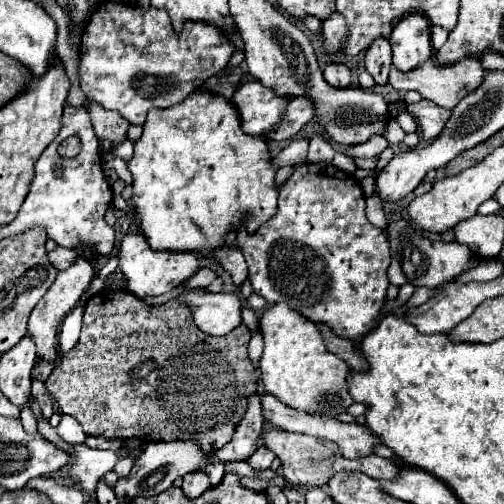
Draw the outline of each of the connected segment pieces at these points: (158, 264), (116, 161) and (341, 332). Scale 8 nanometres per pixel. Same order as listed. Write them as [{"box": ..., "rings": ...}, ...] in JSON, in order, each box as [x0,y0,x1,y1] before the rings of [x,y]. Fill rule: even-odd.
[{"box":[120,232,198,298],"rings":[[[142,232],[126,234],[120,244],[120,272],[128,280],[128,290],[138,298],[160,296],[172,288],[184,284],[198,272],[198,256],[194,252],[170,252],[170,250],[152,250]]]},{"box":[103,155,132,185],"rings":[[[105,155],[103,160],[103,169],[114,169],[120,179],[122,179],[127,185],[132,184],[132,175],[127,169],[126,162],[121,158],[114,155]]]},{"box":[236,162,390,340],"rings":[[[302,162],[302,164],[296,164],[290,178],[284,184],[280,184],[280,188],[278,188],[278,212],[268,222],[264,222],[256,232],[248,232],[246,226],[240,224],[238,226],[236,246],[240,248],[240,252],[246,258],[246,264],[248,264],[248,270],[250,270],[250,282],[252,282],[254,292],[264,296],[270,304],[284,302],[292,310],[296,310],[296,312],[304,314],[306,318],[310,318],[312,322],[326,322],[338,336],[350,338],[350,340],[360,340],[366,332],[370,332],[374,328],[374,320],[380,314],[380,308],[382,308],[382,304],[386,300],[386,288],[390,284],[388,278],[386,278],[386,268],[390,264],[390,248],[388,248],[388,238],[386,238],[384,230],[374,228],[366,218],[366,196],[362,192],[360,182],[354,176],[350,176],[350,174],[346,174],[346,172],[334,168],[332,164],[326,164],[326,162],[316,162],[316,164],[314,162]]]}]

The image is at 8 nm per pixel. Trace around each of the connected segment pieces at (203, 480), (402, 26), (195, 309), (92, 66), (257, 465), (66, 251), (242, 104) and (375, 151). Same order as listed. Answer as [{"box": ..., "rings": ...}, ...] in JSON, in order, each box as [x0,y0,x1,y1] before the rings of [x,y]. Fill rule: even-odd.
[{"box":[182,472,210,498],"rings":[[[192,472],[192,474],[186,474],[186,476],[184,476],[182,490],[184,490],[186,496],[196,498],[196,496],[200,496],[208,486],[210,486],[210,476],[208,476],[206,472]]]},{"box":[390,14,432,70],"rings":[[[408,14],[390,34],[392,60],[398,70],[412,70],[432,56],[430,26],[422,14]]]},{"box":[174,288,240,336],"rings":[[[188,288],[174,298],[186,304],[194,316],[196,326],[210,336],[224,336],[234,330],[240,320],[240,300],[236,294],[208,292],[206,288]]]},{"box":[80,2,236,126],"rings":[[[104,2],[88,18],[88,24],[82,34],[80,52],[80,86],[86,98],[102,104],[106,110],[116,110],[128,122],[142,126],[150,108],[168,108],[178,104],[194,88],[204,84],[212,74],[226,68],[236,52],[236,46],[218,26],[206,22],[184,22],[182,30],[174,32],[164,10],[142,10],[130,4]]]},{"box":[248,446,276,470],"rings":[[[260,446],[260,448],[248,458],[248,464],[250,464],[254,470],[266,470],[266,468],[270,468],[270,464],[272,464],[274,458],[276,458],[276,454],[272,454],[272,450]]]},{"box":[48,246,76,270],"rings":[[[56,246],[52,252],[48,252],[48,258],[56,266],[56,270],[66,270],[74,262],[76,252],[72,248],[60,248],[60,246]]]},{"box":[232,80,290,136],"rings":[[[250,80],[236,90],[232,102],[240,112],[246,134],[268,136],[276,126],[280,126],[280,122],[284,122],[284,110],[290,98],[280,98],[262,82]]]},{"box":[346,136,388,158],"rings":[[[370,136],[364,144],[356,144],[354,148],[350,148],[346,154],[348,156],[356,156],[356,158],[372,158],[382,154],[382,150],[388,146],[388,140],[384,136]]]}]

